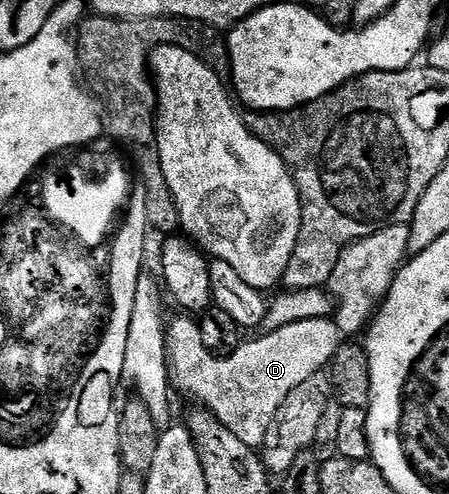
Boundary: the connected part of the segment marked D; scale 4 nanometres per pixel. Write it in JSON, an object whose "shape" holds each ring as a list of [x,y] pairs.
{"shape":[[[186,314],[179,315],[174,321],[169,321],[166,329],[168,367],[177,387],[179,384],[188,395],[195,396],[197,403],[216,418],[220,418],[220,422],[224,422],[224,426],[228,426],[228,430],[232,430],[232,434],[240,438],[240,442],[251,446],[261,445],[265,441],[274,425],[276,410],[280,410],[284,398],[288,398],[288,394],[292,394],[292,390],[296,390],[300,382],[319,375],[344,342],[333,319],[308,318],[304,322],[292,322],[292,326],[284,326],[275,332],[266,332],[259,340],[247,339],[229,354],[215,354],[209,352],[200,339],[197,319]]]}

